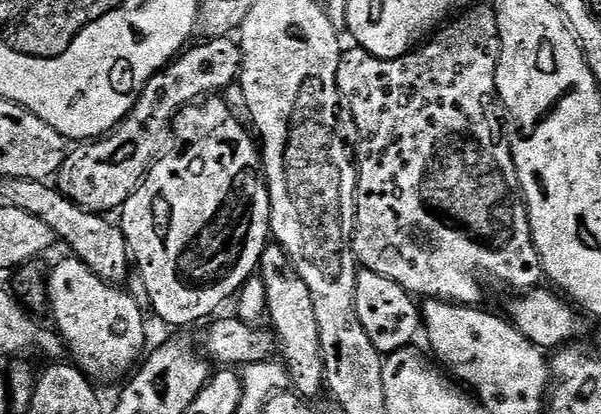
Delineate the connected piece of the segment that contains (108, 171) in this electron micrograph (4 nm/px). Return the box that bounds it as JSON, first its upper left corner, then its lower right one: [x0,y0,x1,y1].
[58,37,244,215]

